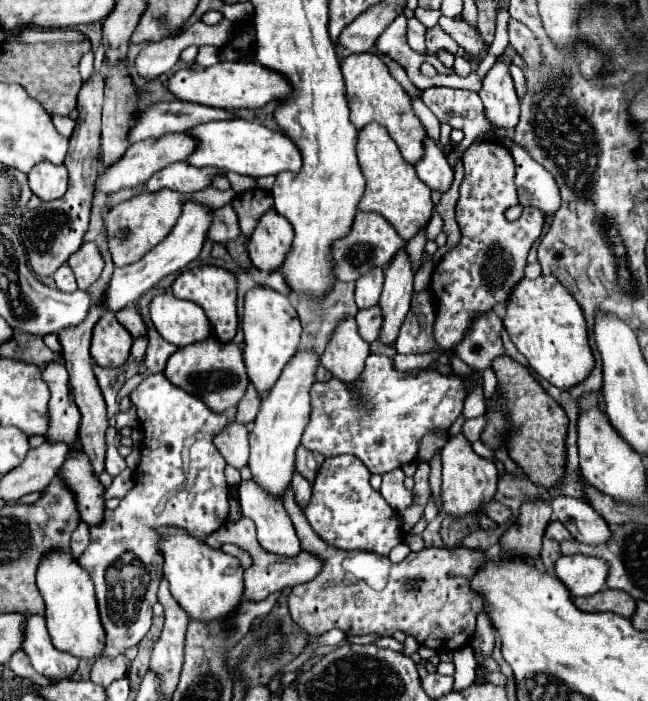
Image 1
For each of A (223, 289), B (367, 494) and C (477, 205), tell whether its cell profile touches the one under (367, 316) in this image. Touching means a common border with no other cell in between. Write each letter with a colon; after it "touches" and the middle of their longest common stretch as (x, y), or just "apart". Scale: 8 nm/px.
A: apart
B: apart
C: apart

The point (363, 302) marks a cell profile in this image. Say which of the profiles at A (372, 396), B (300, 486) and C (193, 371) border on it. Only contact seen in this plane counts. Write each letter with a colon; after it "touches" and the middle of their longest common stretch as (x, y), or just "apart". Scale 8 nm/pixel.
A: apart
B: apart
C: apart

